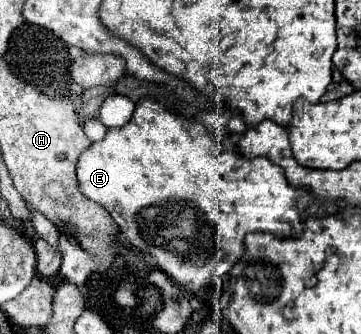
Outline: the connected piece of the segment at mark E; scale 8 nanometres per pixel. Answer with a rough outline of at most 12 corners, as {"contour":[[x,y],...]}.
{"contour":[[153,99],[77,163],[177,289],[301,237],[295,191]]}

